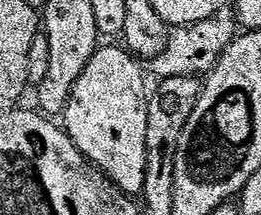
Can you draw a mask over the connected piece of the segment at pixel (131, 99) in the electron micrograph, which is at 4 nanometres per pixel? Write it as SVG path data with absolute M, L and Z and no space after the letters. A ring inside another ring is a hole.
M115 43L104 44L91 56L85 71L81 71L67 108L61 114L62 128L66 129L83 156L128 195L142 194L149 185L149 88L142 67L126 48L118 49Z

